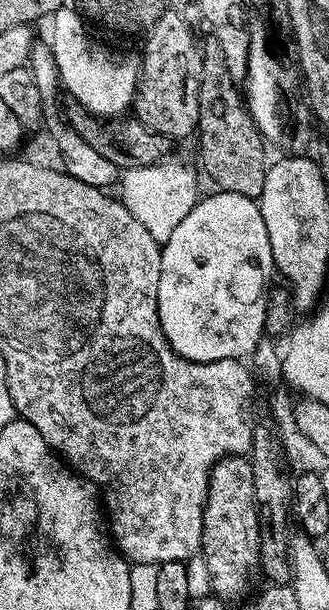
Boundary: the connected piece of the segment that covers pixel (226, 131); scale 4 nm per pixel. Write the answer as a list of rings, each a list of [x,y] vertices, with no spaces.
[[[227,81],[224,87],[215,87],[212,91],[200,90],[199,93],[199,126],[197,128],[197,140],[199,139],[199,159],[203,162],[203,171],[216,184],[220,191],[229,193],[241,193],[241,197],[249,197],[258,200],[264,188],[265,175],[269,166],[267,151],[263,134],[257,129],[253,121],[251,111],[245,102],[244,92],[240,84],[235,81]]]

